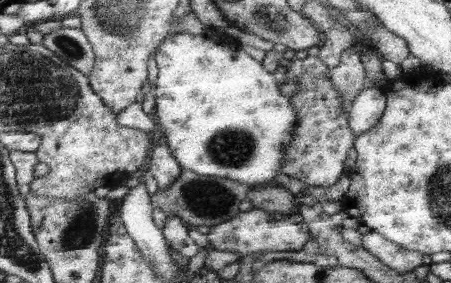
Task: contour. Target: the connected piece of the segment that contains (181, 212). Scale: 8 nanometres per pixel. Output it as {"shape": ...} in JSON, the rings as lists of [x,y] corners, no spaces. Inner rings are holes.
{"shape":[[[184,169],[168,189],[158,188],[156,193],[152,194],[152,203],[155,209],[162,209],[169,215],[178,215],[192,227],[208,226],[212,229],[240,215],[240,203],[248,198],[248,193],[249,185],[228,178],[201,176],[192,170]]]}

